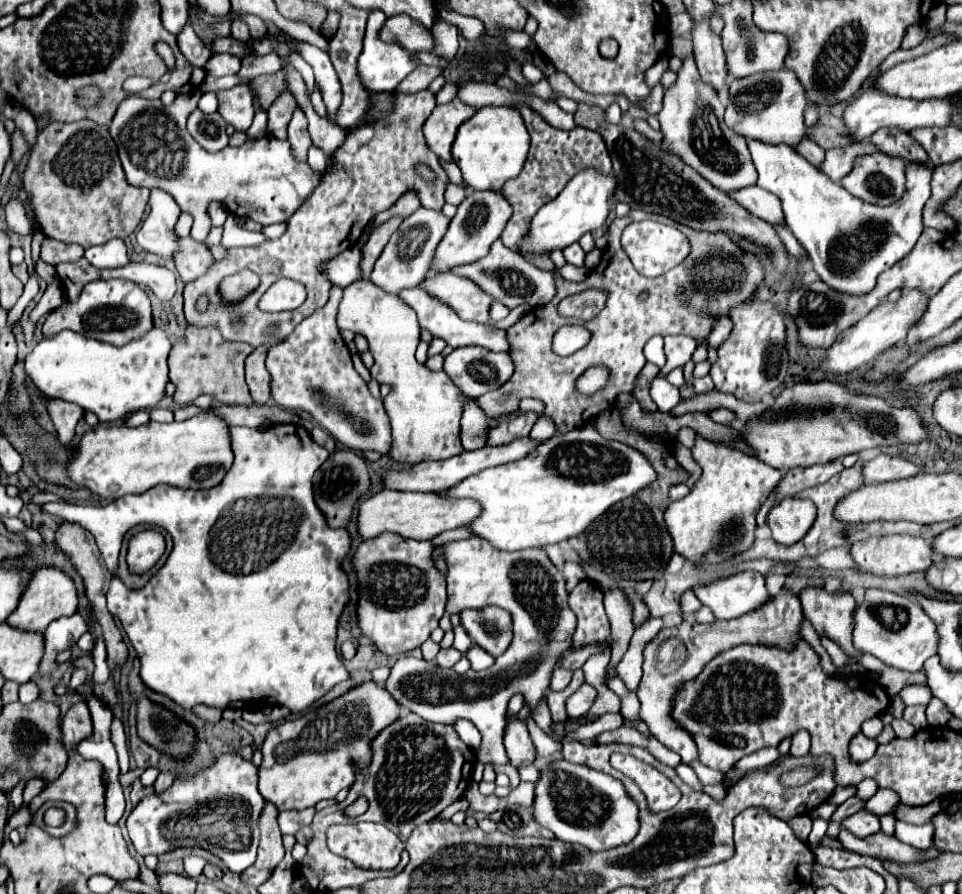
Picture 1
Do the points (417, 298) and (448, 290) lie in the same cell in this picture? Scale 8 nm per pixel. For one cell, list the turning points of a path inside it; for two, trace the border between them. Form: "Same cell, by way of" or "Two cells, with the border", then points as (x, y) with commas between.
Two cells, with the border (420, 286), (423, 290), (426, 290), (429, 294), (441, 300), (441, 302), (445, 302), (447, 306), (453, 308), (459, 318), (483, 324), (490, 323)

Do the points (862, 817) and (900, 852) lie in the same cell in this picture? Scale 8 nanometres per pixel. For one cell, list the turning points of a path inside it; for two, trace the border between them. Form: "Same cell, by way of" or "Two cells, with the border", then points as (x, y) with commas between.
Two cells, with the border (842, 828), (846, 828), (859, 838), (866, 838), (871, 836), (871, 834), (881, 831)

